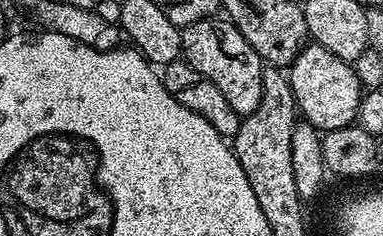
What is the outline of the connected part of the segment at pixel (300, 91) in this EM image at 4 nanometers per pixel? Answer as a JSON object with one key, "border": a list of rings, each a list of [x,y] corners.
{"border":[[[312,42],[299,52],[290,65],[290,79],[299,115],[321,133],[351,125],[359,117],[362,89],[355,67],[322,45]]]}

